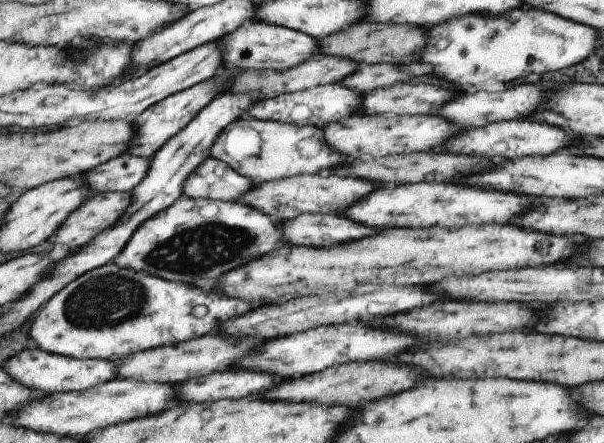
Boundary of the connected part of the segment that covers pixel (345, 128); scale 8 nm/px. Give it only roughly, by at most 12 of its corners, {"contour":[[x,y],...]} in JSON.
{"contour":[[364,116],[324,124],[348,160],[428,152],[462,128],[440,116]]}

